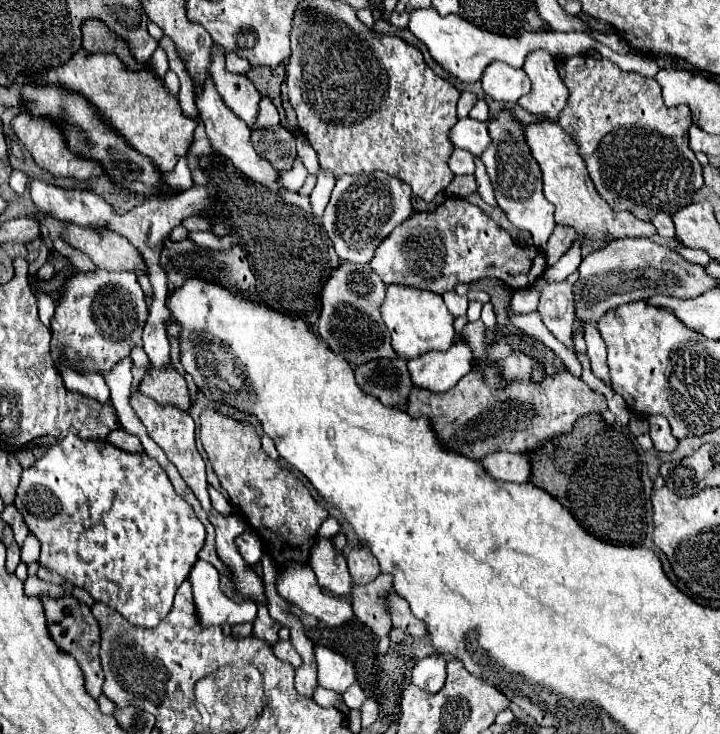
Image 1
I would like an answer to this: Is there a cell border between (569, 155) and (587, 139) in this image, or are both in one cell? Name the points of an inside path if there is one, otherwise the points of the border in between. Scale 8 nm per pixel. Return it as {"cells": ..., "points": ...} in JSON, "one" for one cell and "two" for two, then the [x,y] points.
{"cells":"two","points":[[557,121],[561,128],[564,128],[565,132],[568,132],[577,141],[580,155],[585,161],[589,176],[599,196],[614,211],[627,211]]}

